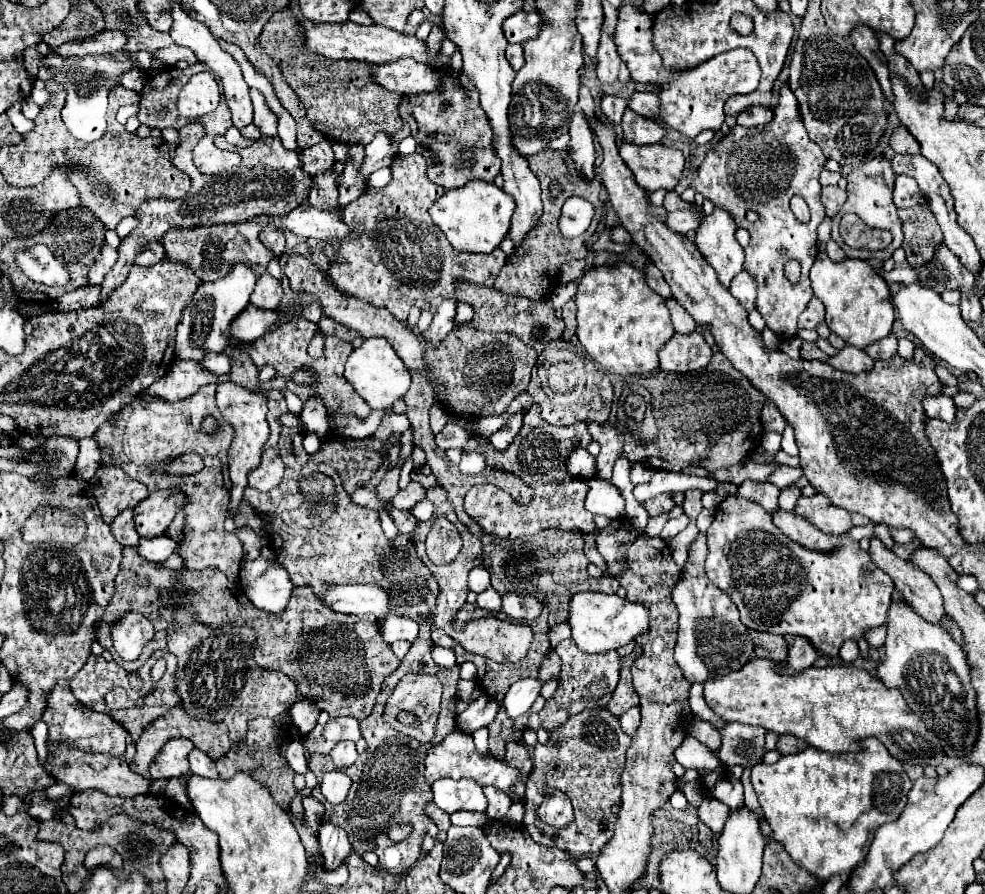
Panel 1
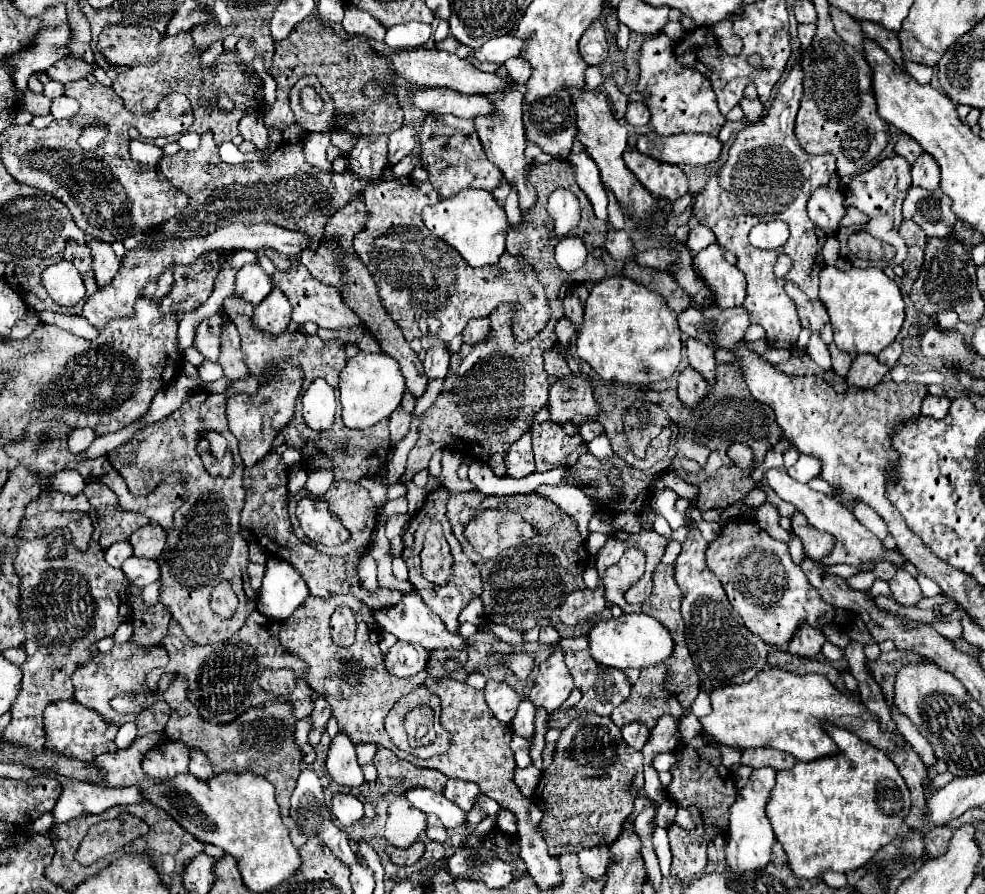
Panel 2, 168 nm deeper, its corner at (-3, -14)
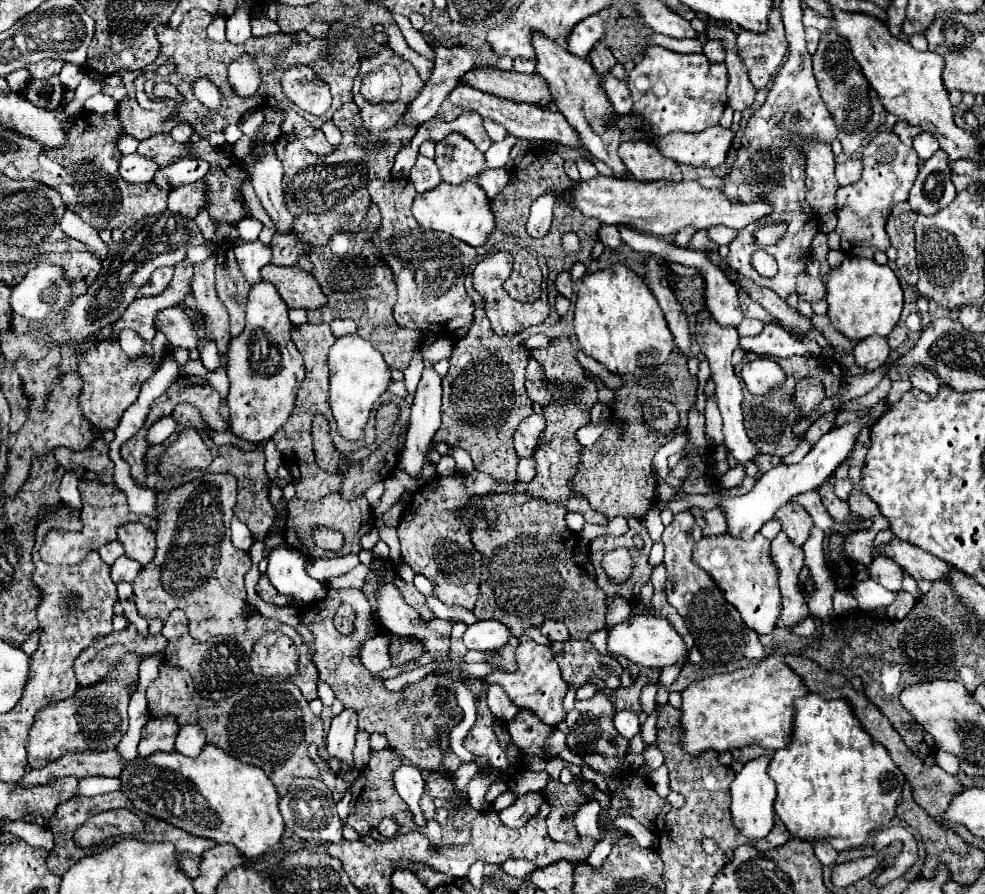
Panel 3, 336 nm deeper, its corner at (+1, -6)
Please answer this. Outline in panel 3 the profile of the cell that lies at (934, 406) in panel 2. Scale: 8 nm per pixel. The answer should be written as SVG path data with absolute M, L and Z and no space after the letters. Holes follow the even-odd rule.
M923 365L909 369L909 381L911 381L911 385L915 389L921 389L921 391L925 391L929 395L937 395L937 391L939 391L937 377L933 375L931 369L927 369Z

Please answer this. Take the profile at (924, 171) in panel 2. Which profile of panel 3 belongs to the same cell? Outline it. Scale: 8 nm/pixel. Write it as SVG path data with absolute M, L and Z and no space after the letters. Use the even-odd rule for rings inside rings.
M923 131L923 133L919 133L917 139L913 141L913 149L919 153L919 157L921 157L923 161L927 161L927 159L939 149L939 143L937 143L937 139L935 139L931 133Z

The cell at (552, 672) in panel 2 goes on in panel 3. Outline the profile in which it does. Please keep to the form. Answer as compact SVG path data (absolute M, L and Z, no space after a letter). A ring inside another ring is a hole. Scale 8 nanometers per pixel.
M523 633L519 637L517 651L521 651L521 661L517 661L517 671L515 673L493 673L493 675L485 677L485 681L487 683L499 683L515 705L535 711L537 717L543 723L547 723L551 727L559 725L565 719L563 697L565 697L569 685L563 681L559 665L551 655L551 649L545 647L545 645L535 643L527 633Z

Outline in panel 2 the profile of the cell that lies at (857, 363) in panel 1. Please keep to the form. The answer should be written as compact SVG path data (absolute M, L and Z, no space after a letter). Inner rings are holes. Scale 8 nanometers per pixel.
M857 355L851 363L849 373L845 375L845 381L847 381L847 385L859 387L859 389L869 389L869 387L875 387L887 371L889 371L889 367L877 363L875 355Z

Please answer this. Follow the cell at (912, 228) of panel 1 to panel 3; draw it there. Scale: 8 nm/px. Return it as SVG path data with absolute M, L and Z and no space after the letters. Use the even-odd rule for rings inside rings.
M897 203L887 219L887 235L891 239L891 245L897 249L897 269L901 277L909 283L915 285L919 279L917 263L915 263L915 233L913 225L917 221L917 213L911 211L909 203Z

